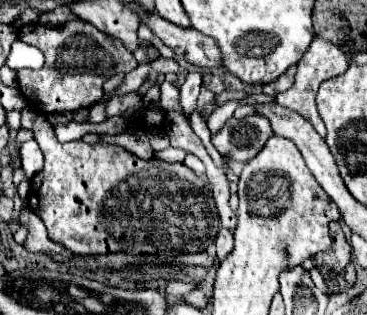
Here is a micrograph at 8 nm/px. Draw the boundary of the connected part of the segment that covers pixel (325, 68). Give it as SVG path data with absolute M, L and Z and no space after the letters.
M315 35L313 41L311 41L311 45L309 45L309 49L305 51L305 55L301 57L301 61L297 63L297 75L295 75L293 87L287 89L287 91L283 91L283 93L279 93L279 95L275 97L275 101L277 101L279 105L283 105L283 107L287 107L287 109L291 109L291 111L297 111L299 115L303 115L303 117L315 127L315 131L317 131L321 137L325 137L327 131L325 131L325 123L323 123L323 119L321 119L321 115L319 115L319 111L317 111L315 95L317 95L319 85L321 85L325 79L337 77L337 75L345 73L347 69L349 69L347 55L345 55L337 45L333 45L331 41L327 41L327 39Z

